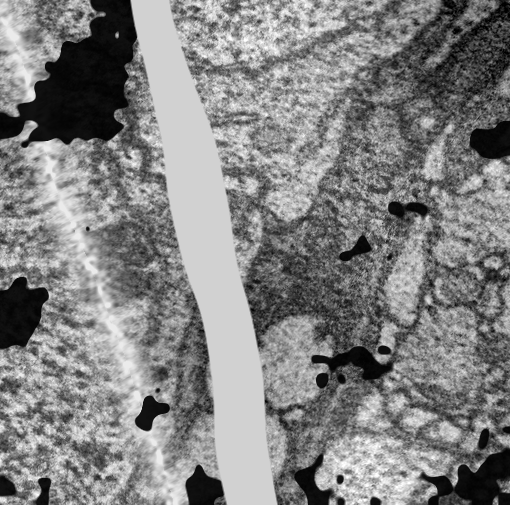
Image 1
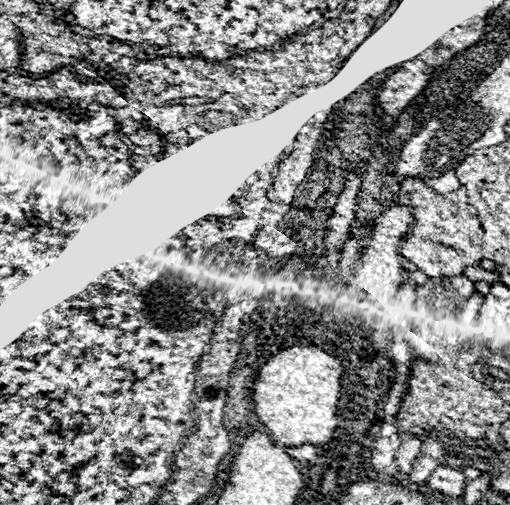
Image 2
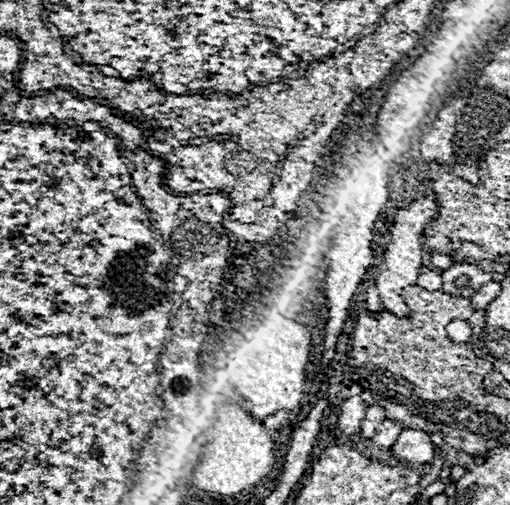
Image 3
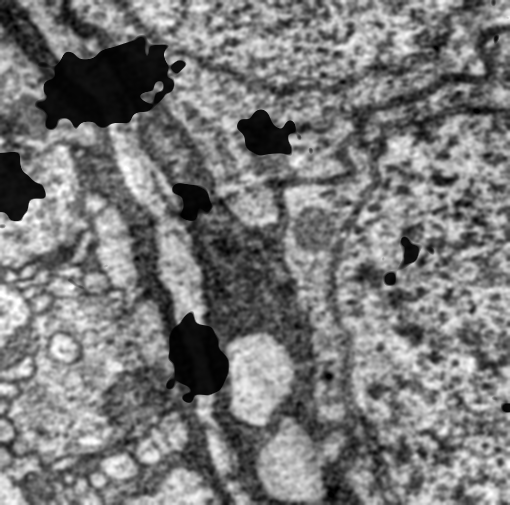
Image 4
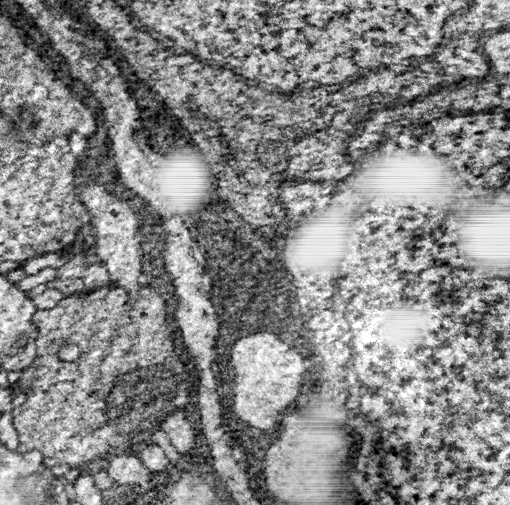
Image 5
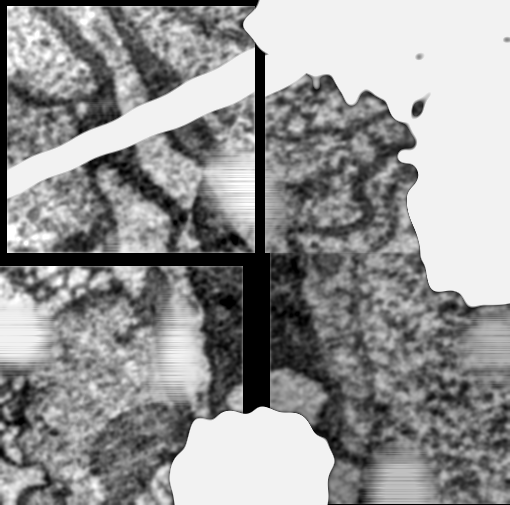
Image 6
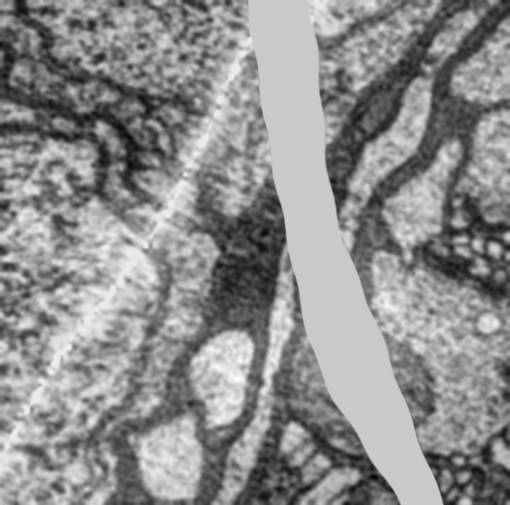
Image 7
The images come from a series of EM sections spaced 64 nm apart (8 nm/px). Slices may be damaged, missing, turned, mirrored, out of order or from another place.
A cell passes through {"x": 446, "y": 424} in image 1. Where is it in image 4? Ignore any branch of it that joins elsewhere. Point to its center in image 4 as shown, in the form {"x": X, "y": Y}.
{"x": 120, "y": 466}

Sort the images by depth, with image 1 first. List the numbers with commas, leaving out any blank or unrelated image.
1, 2, 3, 4, 5, 6, 7

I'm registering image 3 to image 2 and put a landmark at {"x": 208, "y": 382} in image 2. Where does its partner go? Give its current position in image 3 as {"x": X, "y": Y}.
{"x": 177, "y": 375}

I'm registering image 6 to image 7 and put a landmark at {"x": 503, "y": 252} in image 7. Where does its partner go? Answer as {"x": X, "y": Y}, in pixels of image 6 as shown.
{"x": 40, "y": 277}

